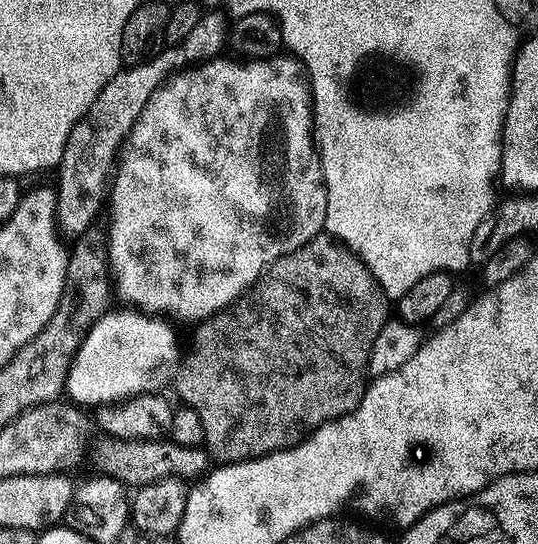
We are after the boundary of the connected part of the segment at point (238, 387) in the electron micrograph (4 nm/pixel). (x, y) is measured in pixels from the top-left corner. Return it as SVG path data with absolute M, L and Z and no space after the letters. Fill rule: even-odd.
M325 232L308 240L308 244L296 248L296 252L288 252L277 258L268 267L265 275L231 306L225 306L210 318L203 318L193 327L194 339L190 342L190 351L181 355L172 379L172 387L174 386L175 392L182 397L181 401L190 406L196 412L196 416L200 416L200 424L204 424L204 449L207 455L213 461L215 458L215 463L218 464L263 458L266 454L275 454L277 450L287 450L289 446L295 446L297 442L304 441L306 435L313 434L319 426L353 412L366 394L372 344L376 336L380 336L380 328L384 328L384 324L391 317L390 312L392 314L391 303L370 269L346 245Z

